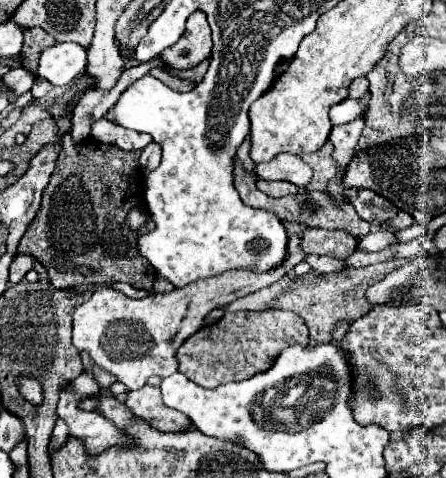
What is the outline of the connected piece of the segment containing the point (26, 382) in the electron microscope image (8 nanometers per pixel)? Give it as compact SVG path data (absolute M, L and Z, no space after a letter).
M20 377L18 379L18 385L20 385L20 393L24 395L24 399L32 401L32 405L40 405L40 401L44 399L42 397L42 387L36 379L30 379L30 377Z

